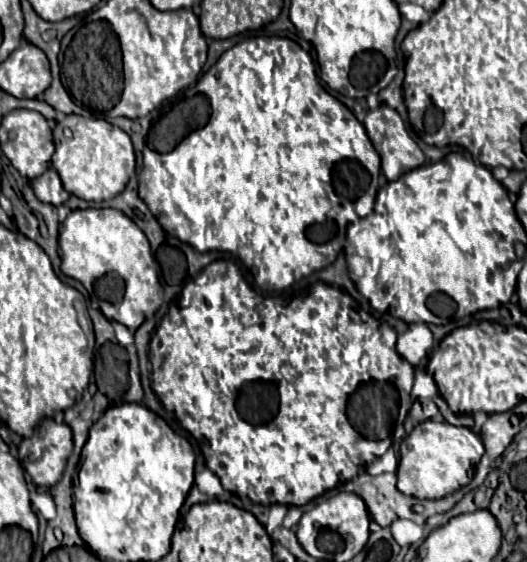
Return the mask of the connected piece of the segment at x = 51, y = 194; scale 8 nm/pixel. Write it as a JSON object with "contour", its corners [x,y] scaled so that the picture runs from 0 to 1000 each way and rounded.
{"contour":[[[93,299],[85,310],[78,310],[74,317],[59,320],[59,331],[66,338],[66,349],[74,352],[74,359],[89,359],[101,367],[116,367],[120,359],[131,356],[131,342],[120,335],[112,310]]]}

